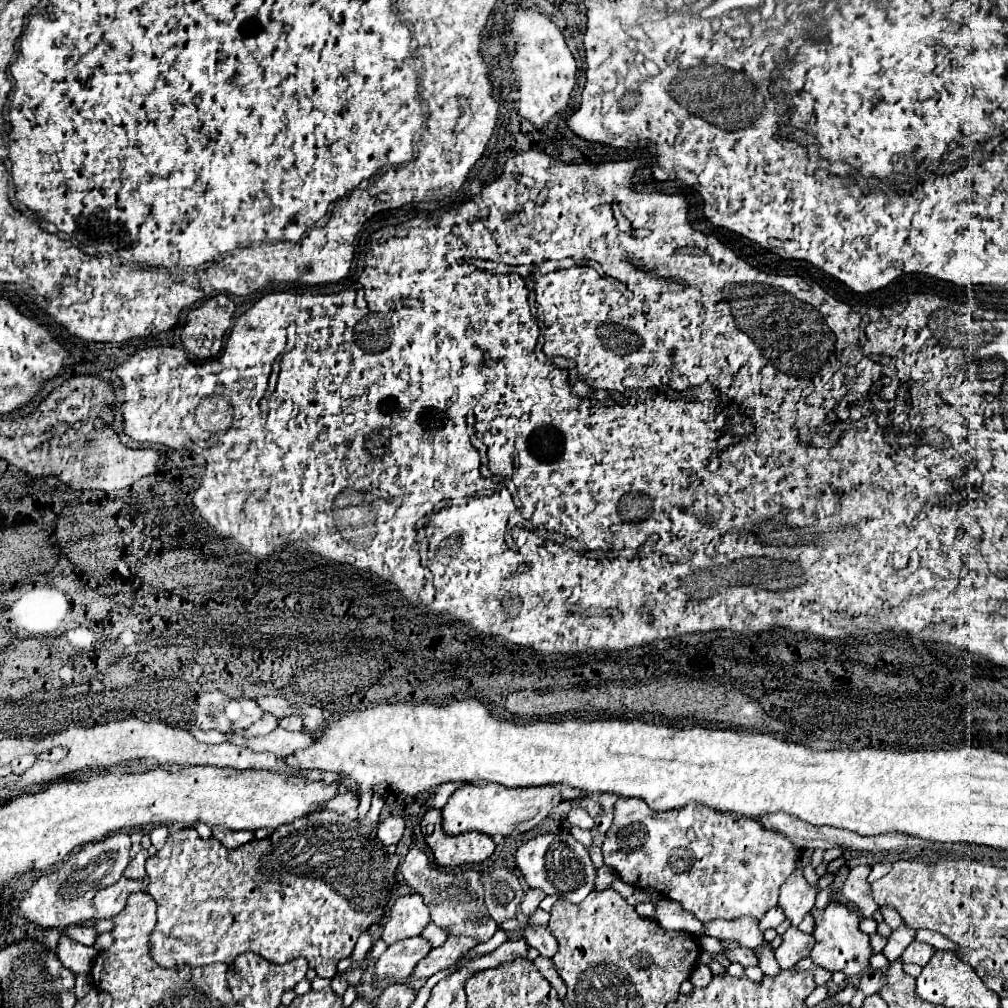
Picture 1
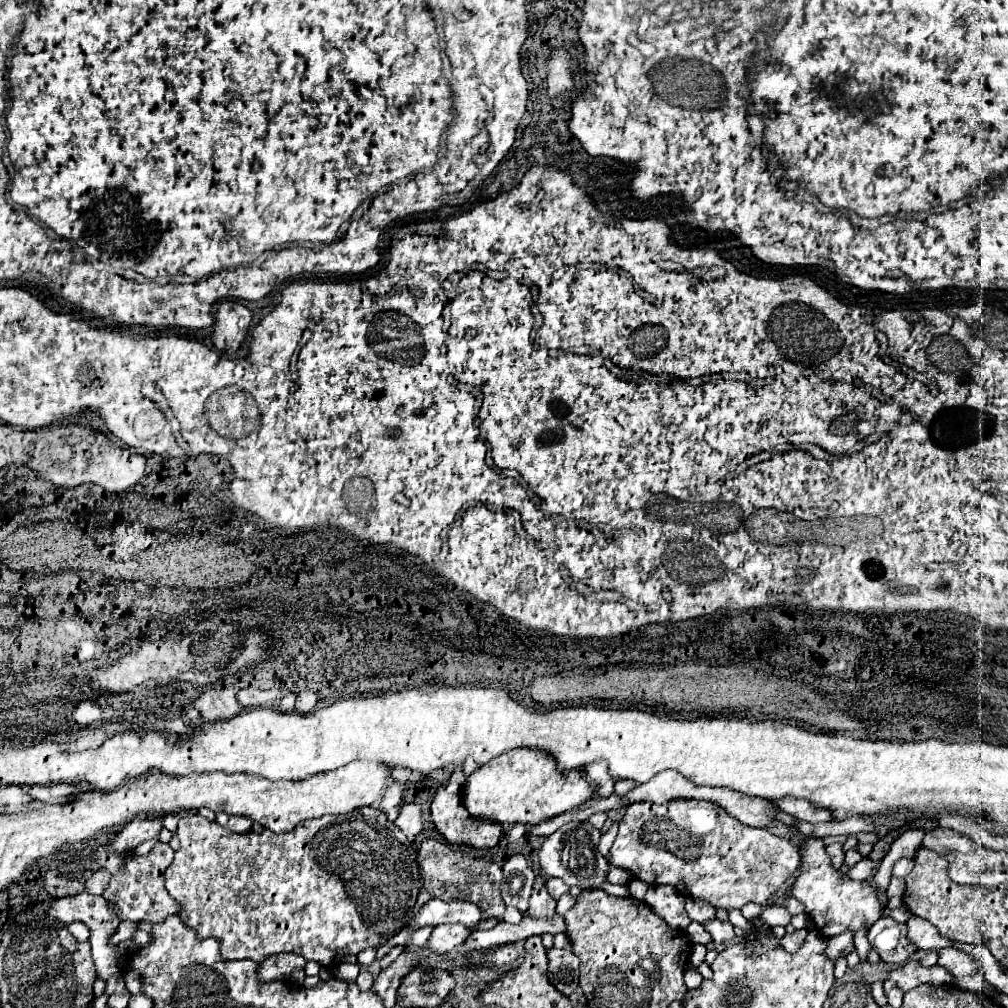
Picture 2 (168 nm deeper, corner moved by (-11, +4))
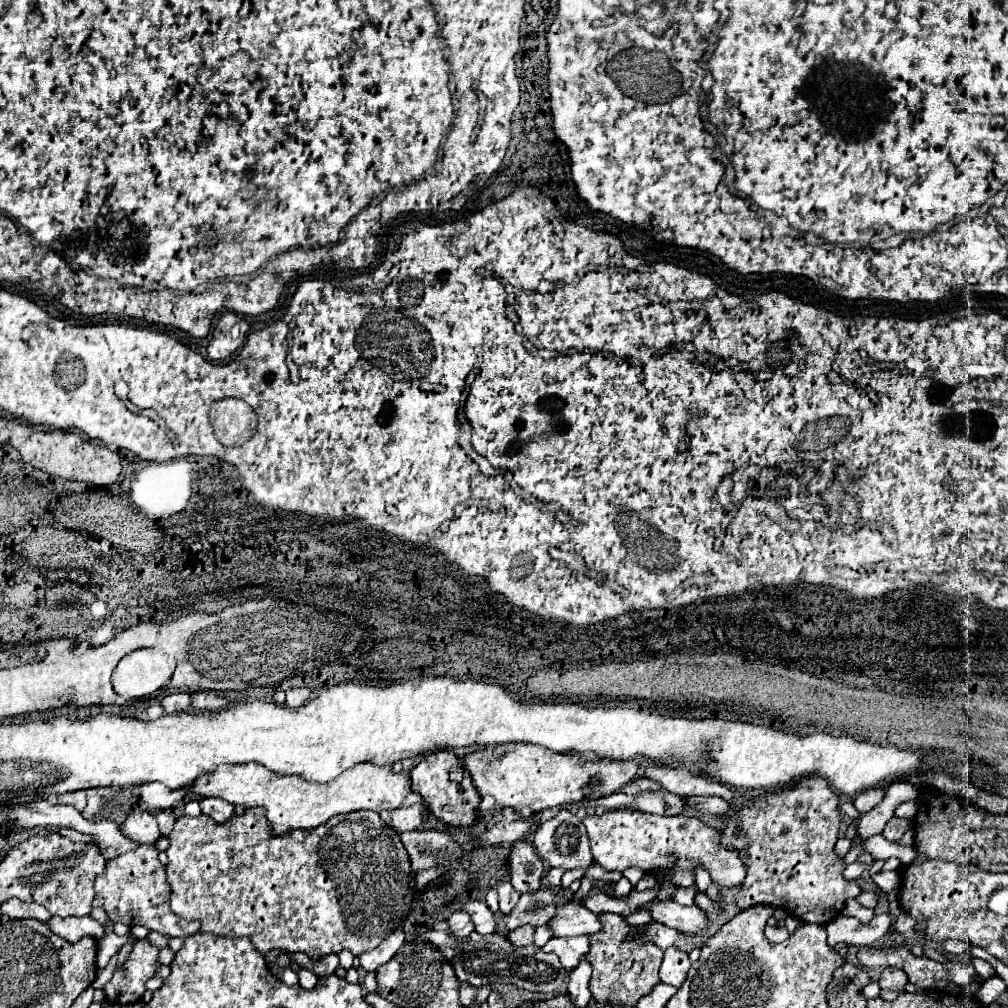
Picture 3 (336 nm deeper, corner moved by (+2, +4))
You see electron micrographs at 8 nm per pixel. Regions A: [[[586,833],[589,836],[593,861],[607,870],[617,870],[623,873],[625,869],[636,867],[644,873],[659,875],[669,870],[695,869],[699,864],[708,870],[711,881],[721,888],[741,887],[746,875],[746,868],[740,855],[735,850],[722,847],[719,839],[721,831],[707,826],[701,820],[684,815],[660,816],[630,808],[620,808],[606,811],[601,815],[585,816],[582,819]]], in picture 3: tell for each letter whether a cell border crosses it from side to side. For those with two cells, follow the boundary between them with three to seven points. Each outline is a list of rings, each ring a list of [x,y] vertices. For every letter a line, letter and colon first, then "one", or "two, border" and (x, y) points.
A: one

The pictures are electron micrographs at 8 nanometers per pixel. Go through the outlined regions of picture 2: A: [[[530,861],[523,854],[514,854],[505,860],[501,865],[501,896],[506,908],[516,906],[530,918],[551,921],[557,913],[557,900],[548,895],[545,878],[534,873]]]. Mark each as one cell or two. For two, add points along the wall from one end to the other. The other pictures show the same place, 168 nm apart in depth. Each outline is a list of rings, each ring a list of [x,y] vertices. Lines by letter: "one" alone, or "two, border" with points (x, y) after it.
A: two, border (537, 875), (534, 878), (529, 895), (527, 912)

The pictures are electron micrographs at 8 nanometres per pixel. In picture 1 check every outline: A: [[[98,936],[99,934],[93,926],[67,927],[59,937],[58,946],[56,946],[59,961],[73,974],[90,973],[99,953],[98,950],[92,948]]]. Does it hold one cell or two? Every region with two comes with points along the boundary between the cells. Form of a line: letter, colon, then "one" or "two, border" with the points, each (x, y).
A: two, border (63, 933), (77, 941), (91, 947)

